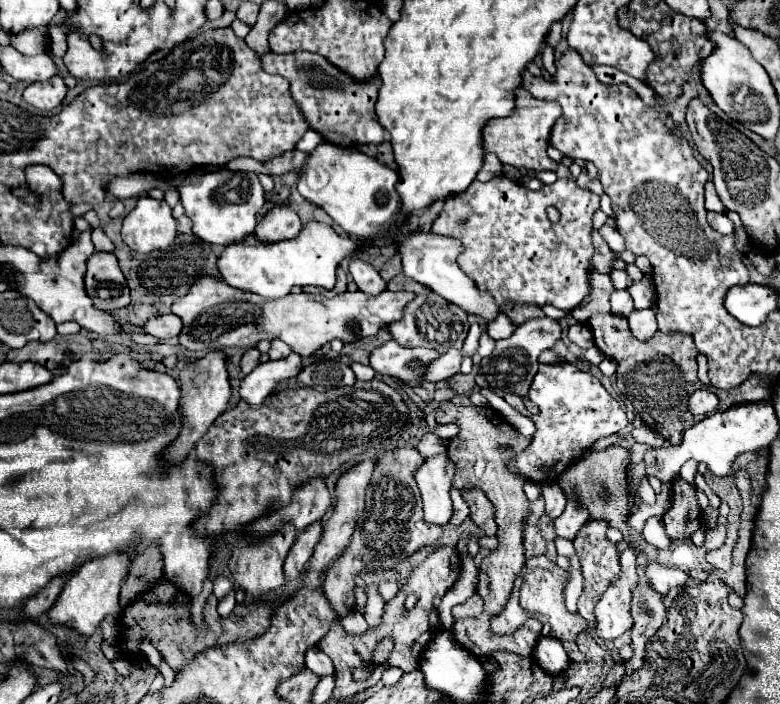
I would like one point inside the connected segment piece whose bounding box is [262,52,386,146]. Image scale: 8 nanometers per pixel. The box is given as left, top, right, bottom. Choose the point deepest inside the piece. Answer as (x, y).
(342, 110)

